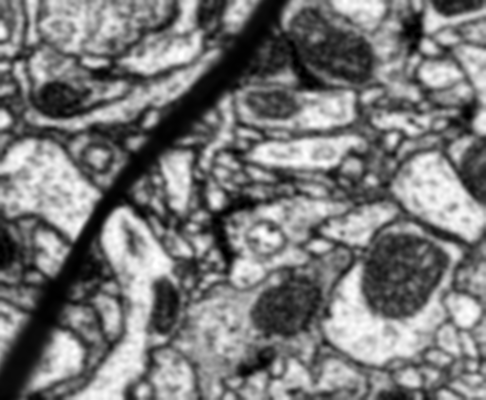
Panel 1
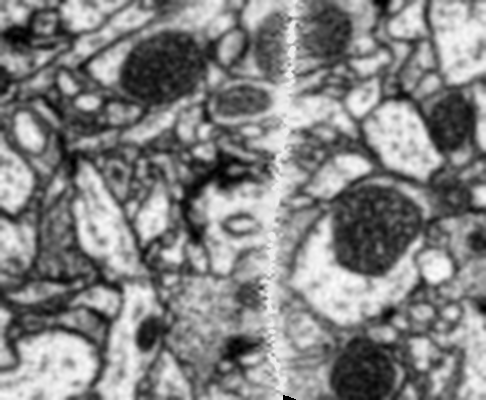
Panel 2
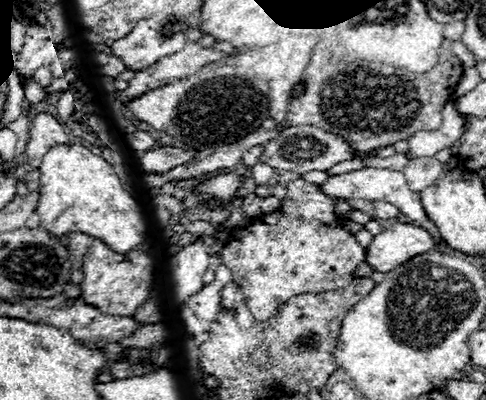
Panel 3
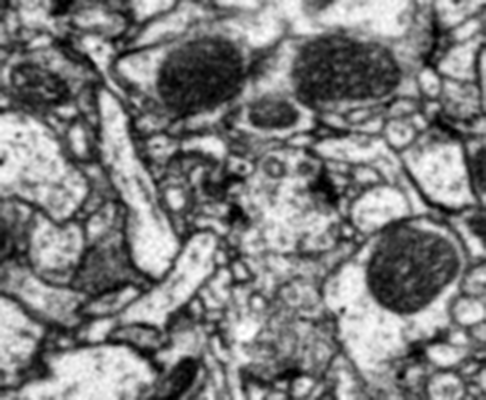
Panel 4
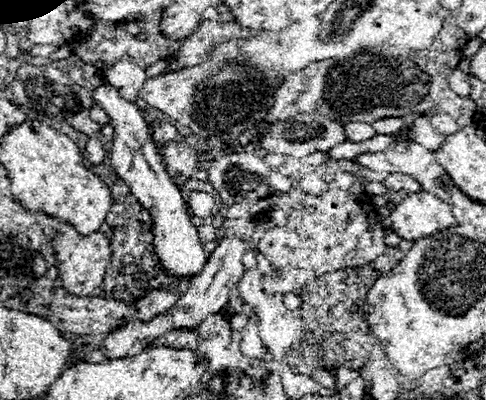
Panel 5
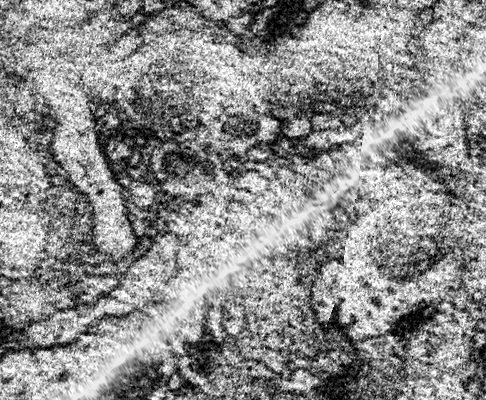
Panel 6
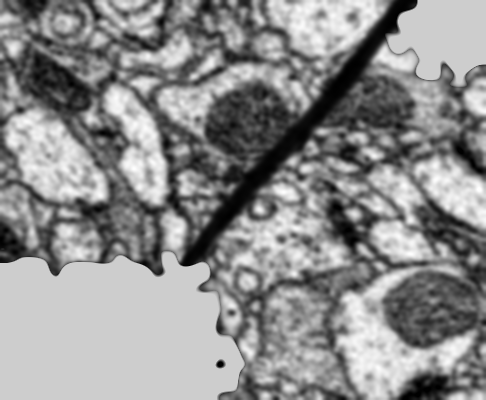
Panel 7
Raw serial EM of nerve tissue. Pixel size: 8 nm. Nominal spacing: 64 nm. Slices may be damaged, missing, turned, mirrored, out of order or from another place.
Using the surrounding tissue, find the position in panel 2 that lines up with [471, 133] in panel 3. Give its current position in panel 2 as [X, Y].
[406, 54]

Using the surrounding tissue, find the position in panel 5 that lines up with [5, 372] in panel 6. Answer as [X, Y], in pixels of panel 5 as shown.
[76, 389]

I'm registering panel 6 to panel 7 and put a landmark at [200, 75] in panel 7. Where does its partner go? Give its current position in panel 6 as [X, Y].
[124, 50]

